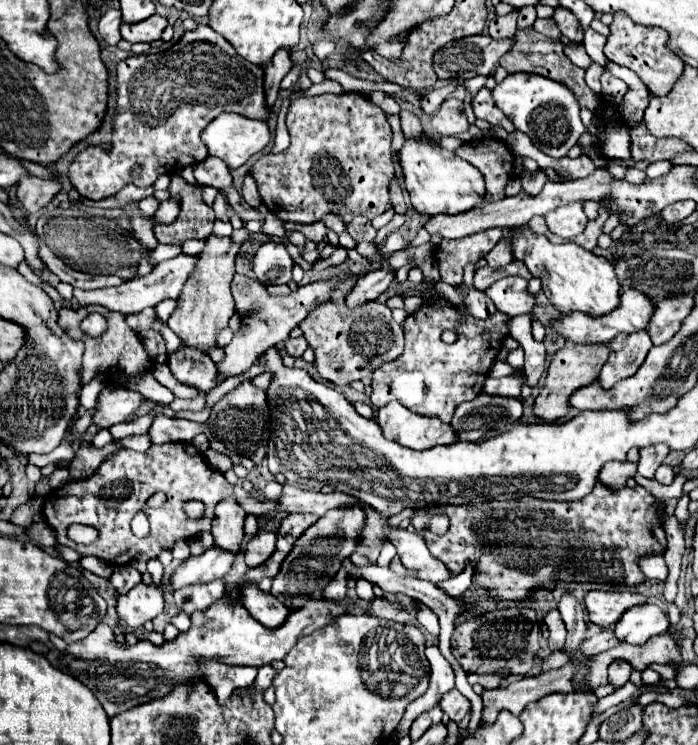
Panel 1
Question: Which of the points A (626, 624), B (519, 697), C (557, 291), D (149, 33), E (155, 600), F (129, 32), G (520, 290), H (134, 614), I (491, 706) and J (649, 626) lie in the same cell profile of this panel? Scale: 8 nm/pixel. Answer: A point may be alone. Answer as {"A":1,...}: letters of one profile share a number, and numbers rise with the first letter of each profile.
{"A":1,"B":2,"C":3,"D":4,"E":5,"F":4,"G":6,"H":5,"I":2,"J":1}

